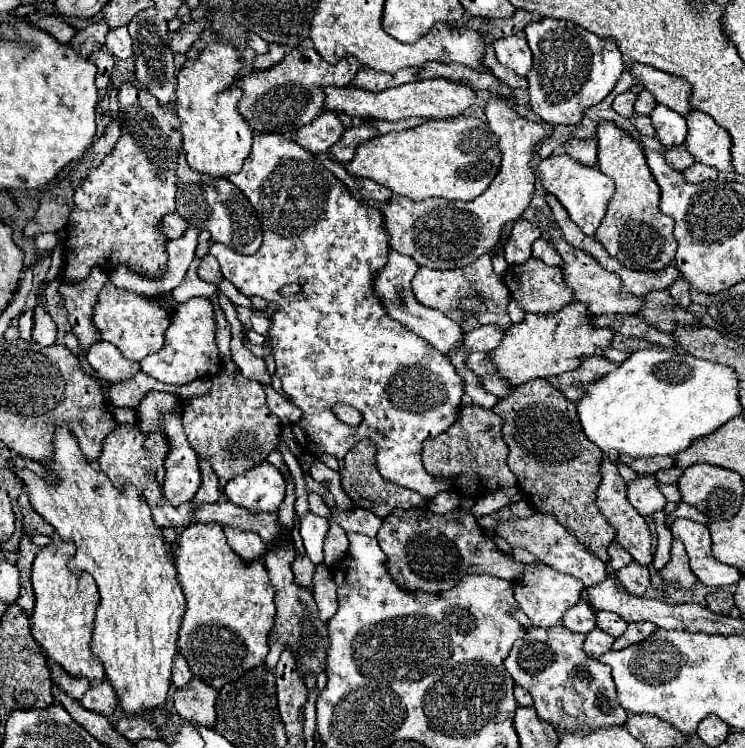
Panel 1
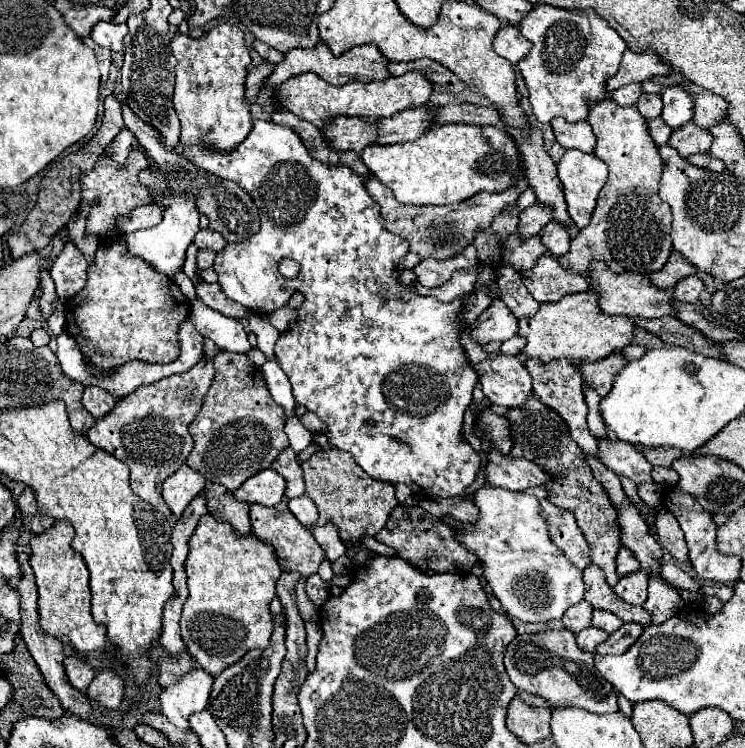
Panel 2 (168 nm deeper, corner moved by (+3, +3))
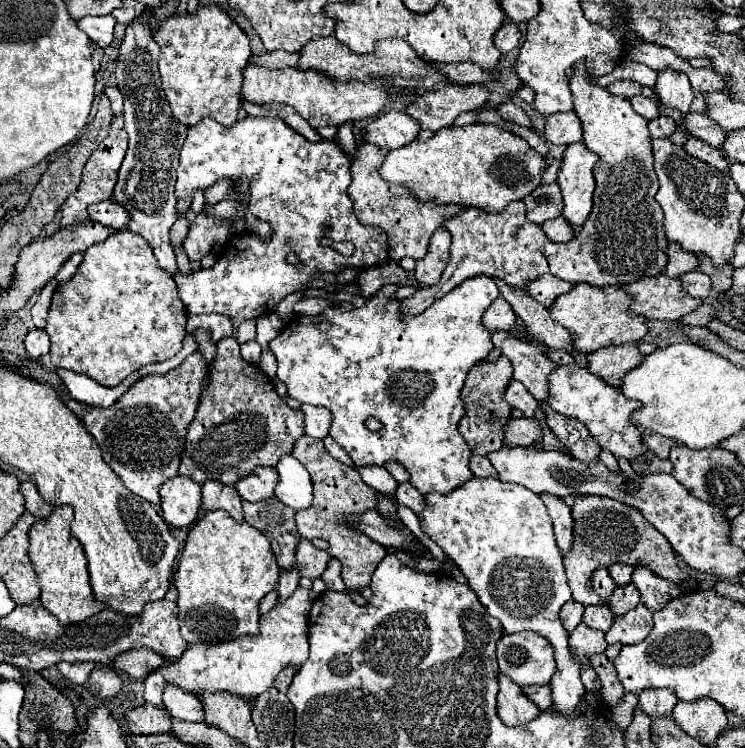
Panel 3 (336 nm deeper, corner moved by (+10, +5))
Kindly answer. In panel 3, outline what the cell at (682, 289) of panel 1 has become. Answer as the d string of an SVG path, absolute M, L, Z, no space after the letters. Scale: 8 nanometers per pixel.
M692 271L692 273L684 273L684 277L680 277L684 291L688 291L688 295L698 297L698 299L706 299L710 295L710 277L700 273L700 271Z

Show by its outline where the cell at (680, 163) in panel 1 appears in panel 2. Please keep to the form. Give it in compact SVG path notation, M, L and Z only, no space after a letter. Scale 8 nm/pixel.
M685 123L683 127L675 129L669 139L669 145L675 147L681 157L709 151L711 143L713 143L713 135L695 123Z

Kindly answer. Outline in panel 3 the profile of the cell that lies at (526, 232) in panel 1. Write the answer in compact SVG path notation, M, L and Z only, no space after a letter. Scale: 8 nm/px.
M558 183L540 185L528 197L522 199L526 205L526 219L532 223L544 223L562 215L562 195Z

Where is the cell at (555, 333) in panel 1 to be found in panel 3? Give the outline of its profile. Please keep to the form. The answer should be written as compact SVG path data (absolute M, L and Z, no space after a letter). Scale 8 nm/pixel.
M578 283L572 291L560 295L552 307L548 307L550 317L568 329L572 335L572 345L580 353L594 353L602 347L622 345L622 343L636 343L640 341L648 329L646 319L640 315L632 315L628 311L630 299L622 287L592 287L586 283Z

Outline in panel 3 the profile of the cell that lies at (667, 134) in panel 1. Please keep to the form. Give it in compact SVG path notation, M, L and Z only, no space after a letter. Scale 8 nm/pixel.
M660 71L654 91L656 91L660 103L664 103L664 107L678 109L684 115L690 111L690 105L694 101L694 91L684 73Z

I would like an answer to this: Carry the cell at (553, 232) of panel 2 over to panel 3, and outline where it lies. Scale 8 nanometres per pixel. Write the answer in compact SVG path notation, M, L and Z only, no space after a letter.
M564 217L544 221L540 227L546 233L546 237L552 239L552 241L556 241L556 243L566 243L566 241L570 241L574 237L574 231L572 231L570 223Z

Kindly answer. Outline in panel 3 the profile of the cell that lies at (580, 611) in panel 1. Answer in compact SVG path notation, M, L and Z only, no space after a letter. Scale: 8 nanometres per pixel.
M568 601L562 609L560 609L560 621L564 625L564 629L568 633L574 631L574 627L582 621L582 613L584 613L584 605L576 603L576 601Z

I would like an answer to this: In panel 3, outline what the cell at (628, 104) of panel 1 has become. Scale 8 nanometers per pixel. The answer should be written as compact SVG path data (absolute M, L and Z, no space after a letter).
M616 81L616 83L608 85L608 91L614 93L614 95L620 95L620 97L632 99L634 95L640 95L642 85L636 83L636 81Z

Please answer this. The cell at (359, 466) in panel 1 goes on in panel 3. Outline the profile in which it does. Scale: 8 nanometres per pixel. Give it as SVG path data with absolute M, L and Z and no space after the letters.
M302 435L292 449L292 455L304 465L304 469L310 473L312 485L314 485L314 503L310 509L296 513L296 525L298 533L306 537L322 537L330 543L328 553L342 563L342 579L348 589L358 591L360 587L366 587L374 575L374 569L384 559L386 549L378 545L376 541L368 539L368 535L356 531L352 525L346 523L348 517L362 515L364 511L370 511L378 503L378 491L362 481L358 471L352 467L336 461L330 457L322 445L322 441L312 439L308 435Z

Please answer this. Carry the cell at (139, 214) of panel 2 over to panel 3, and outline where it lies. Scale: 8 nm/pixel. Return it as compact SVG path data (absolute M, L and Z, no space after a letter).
M114 199L90 205L88 213L92 221L104 223L104 227L112 227L114 231L128 227L128 211L124 211L124 207L120 207L120 203L116 203Z

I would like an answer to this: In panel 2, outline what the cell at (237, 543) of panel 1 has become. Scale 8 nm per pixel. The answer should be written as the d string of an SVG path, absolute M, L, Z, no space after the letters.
M209 483L205 489L205 499L207 509L213 517L229 521L239 535L247 535L251 531L249 503L237 501L227 487L223 487L221 483Z

